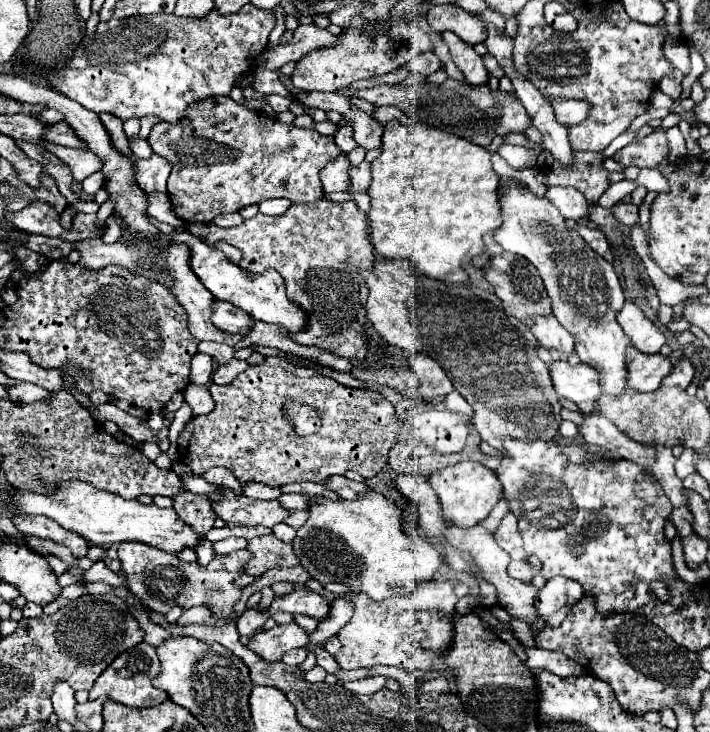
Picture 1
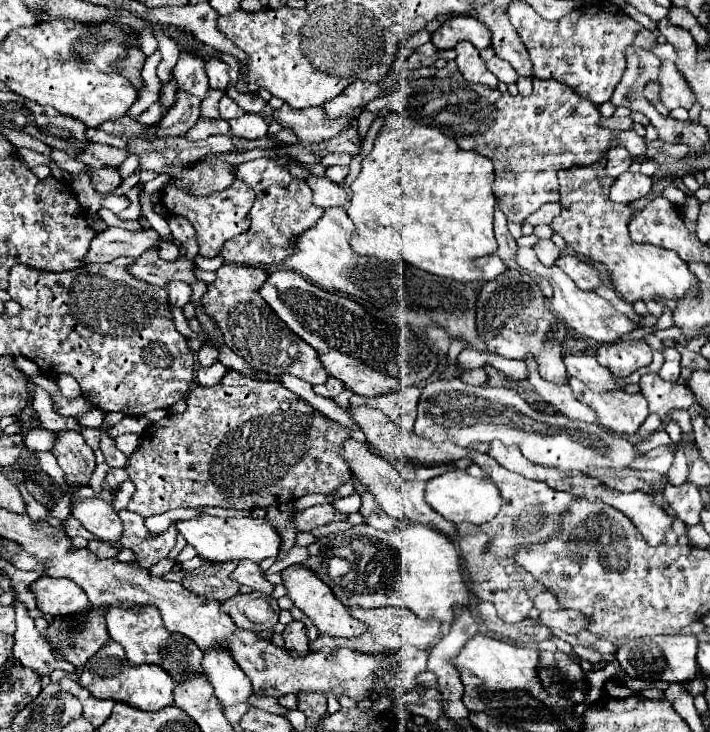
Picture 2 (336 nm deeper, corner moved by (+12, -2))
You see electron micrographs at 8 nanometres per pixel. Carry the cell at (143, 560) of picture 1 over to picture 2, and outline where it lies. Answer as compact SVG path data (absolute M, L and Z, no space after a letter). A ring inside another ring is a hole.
M100 498L74 500L72 516L92 534L104 542L118 542L122 536L122 520L114 512L112 504Z

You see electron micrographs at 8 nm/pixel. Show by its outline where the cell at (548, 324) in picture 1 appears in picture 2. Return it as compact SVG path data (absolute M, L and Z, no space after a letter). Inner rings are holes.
M588 352L588 354L568 354L568 356L564 356L564 364L566 364L566 370L568 370L570 376L582 380L594 392L602 394L602 392L622 390L622 386L616 384L610 370L600 366L592 352Z

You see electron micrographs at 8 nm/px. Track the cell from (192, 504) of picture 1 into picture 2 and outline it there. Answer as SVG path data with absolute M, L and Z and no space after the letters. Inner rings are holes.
M228 370L220 384L212 388L196 386L190 390L186 402L188 408L184 414L166 416L142 432L140 446L124 466L136 486L128 510L140 514L142 518L162 514L172 508L222 506L252 510L280 506L314 492L330 494L352 478L348 464L340 458L340 454L336 454L336 450L340 450L340 442L350 438L350 432L338 422L316 412L308 402L286 390L282 384L252 382L236 370ZM214 482L218 482L218 486ZM220 486L228 486L228 494Z

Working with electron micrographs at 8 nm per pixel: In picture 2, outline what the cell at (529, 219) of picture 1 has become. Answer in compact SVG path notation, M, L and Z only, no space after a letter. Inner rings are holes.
M540 240L536 246L534 246L540 262L544 262L546 266L552 264L552 256L560 256L560 250L558 246L552 242L552 240Z

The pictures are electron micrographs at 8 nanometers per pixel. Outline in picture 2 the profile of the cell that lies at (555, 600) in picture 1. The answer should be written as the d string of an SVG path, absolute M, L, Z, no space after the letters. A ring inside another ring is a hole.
M560 610L560 612L542 612L540 620L548 628L560 628L568 634L578 634L588 626L588 618L576 610Z

